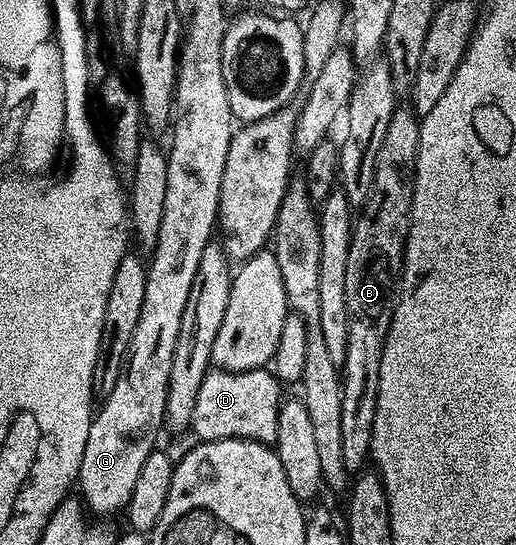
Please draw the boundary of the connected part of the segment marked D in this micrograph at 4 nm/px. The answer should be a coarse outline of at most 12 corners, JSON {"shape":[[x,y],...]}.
{"shape":[[210,369],[198,440],[276,444],[283,383],[269,369]]}

